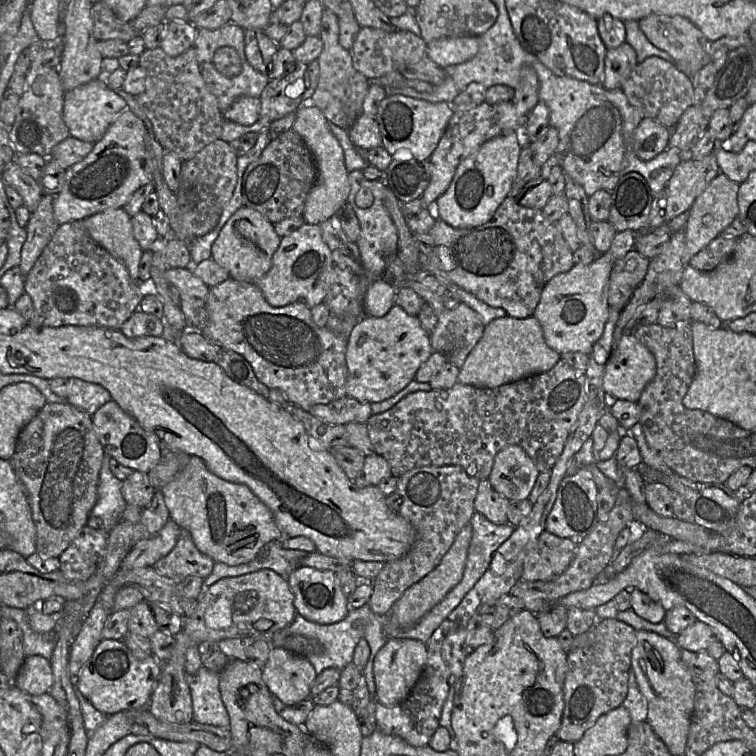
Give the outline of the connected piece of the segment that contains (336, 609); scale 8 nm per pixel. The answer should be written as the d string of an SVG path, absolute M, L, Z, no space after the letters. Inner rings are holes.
M299 566L288 576L288 584L294 594L294 606L298 614L311 622L333 624L343 620L349 610L348 598L332 571L321 571L312 567Z

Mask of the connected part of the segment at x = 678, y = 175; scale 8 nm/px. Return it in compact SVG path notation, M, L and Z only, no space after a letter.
M714 152L701 159L681 161L665 187L665 223L689 210L719 172Z

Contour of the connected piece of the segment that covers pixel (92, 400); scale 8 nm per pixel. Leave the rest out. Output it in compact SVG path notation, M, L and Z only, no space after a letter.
M69 378L70 389L67 402L85 411L90 416L101 406L112 400L108 390L99 384L86 382L77 378Z

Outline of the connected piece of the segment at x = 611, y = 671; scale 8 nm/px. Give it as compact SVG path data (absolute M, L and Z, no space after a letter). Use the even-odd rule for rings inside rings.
M616 618L598 620L594 626L596 643L590 648L571 648L567 652L564 709L556 733L560 741L573 744L579 741L600 716L621 706L627 696L636 630Z

